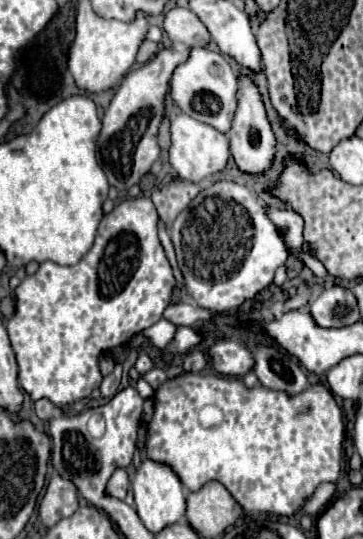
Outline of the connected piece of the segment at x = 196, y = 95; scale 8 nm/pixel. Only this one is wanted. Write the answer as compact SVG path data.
M192 47L190 59L186 59L186 63L180 63L170 79L170 97L182 109L182 113L190 115L196 121L208 123L222 133L230 131L230 123L236 111L236 95L238 77L234 75L230 63L220 53L206 47Z

